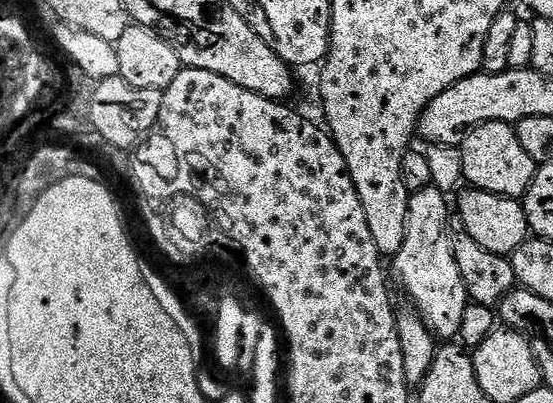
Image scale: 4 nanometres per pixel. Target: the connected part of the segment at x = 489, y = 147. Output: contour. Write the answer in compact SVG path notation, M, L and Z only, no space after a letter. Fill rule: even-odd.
M503 121L475 126L463 138L459 154L463 164L463 181L468 186L489 191L493 195L522 199L535 178L536 163L529 159L525 147L521 147L521 139L517 139L515 134L515 125L506 125Z

